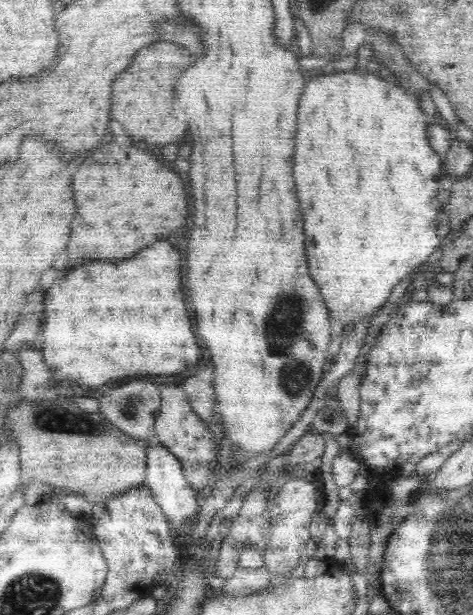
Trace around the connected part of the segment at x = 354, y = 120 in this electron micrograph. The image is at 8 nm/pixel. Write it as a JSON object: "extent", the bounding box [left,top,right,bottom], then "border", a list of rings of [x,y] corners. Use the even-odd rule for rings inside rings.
{"extent":[294,69,456,327],"border":[[[358,69],[356,71],[334,72],[326,75],[316,72],[308,75],[306,80],[307,82],[303,89],[304,93],[302,93],[302,99],[300,99],[300,105],[298,105],[298,137],[296,137],[294,179],[296,179],[300,207],[302,207],[302,213],[304,213],[304,229],[306,229],[306,241],[308,241],[306,249],[308,249],[308,265],[310,265],[312,279],[316,281],[318,290],[322,292],[322,300],[324,300],[324,304],[328,308],[330,321],[333,318],[338,318],[344,327],[367,317],[372,319],[388,299],[392,288],[399,281],[408,277],[411,271],[416,271],[416,267],[424,264],[429,255],[432,255],[440,247],[442,238],[438,236],[438,229],[440,229],[440,225],[448,225],[448,223],[444,223],[444,219],[448,219],[448,204],[452,193],[450,188],[456,178],[448,177],[442,172],[443,157],[428,142],[428,119],[422,112],[418,97],[411,95],[406,89],[398,87],[398,83],[392,85],[390,81],[386,81],[378,75],[372,75],[370,71],[358,71]],[[352,151],[354,153],[356,151],[364,151],[368,155],[374,153],[378,157],[352,161]]]}

